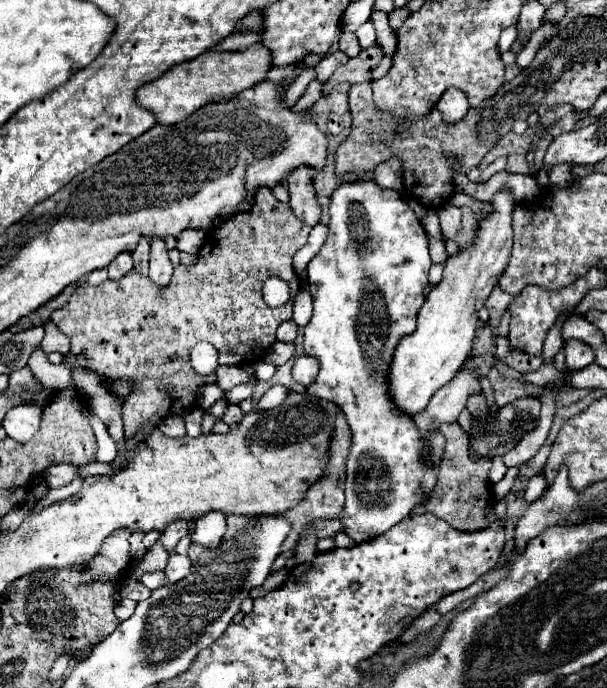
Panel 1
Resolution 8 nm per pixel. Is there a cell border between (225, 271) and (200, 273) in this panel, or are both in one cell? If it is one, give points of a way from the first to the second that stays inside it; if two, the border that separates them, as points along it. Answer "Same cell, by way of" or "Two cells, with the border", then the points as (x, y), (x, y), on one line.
Same cell, by way of (205, 270)

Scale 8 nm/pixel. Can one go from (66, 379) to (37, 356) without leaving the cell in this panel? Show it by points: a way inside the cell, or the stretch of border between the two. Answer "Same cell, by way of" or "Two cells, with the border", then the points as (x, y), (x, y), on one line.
Same cell, by way of (49, 372)

